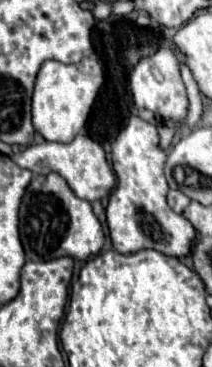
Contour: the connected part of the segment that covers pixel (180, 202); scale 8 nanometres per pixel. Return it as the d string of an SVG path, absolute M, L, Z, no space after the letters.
M169 191L167 195L167 201L169 201L169 207L175 211L175 213L183 213L189 205L191 199L187 199L187 195L183 195L181 191Z

